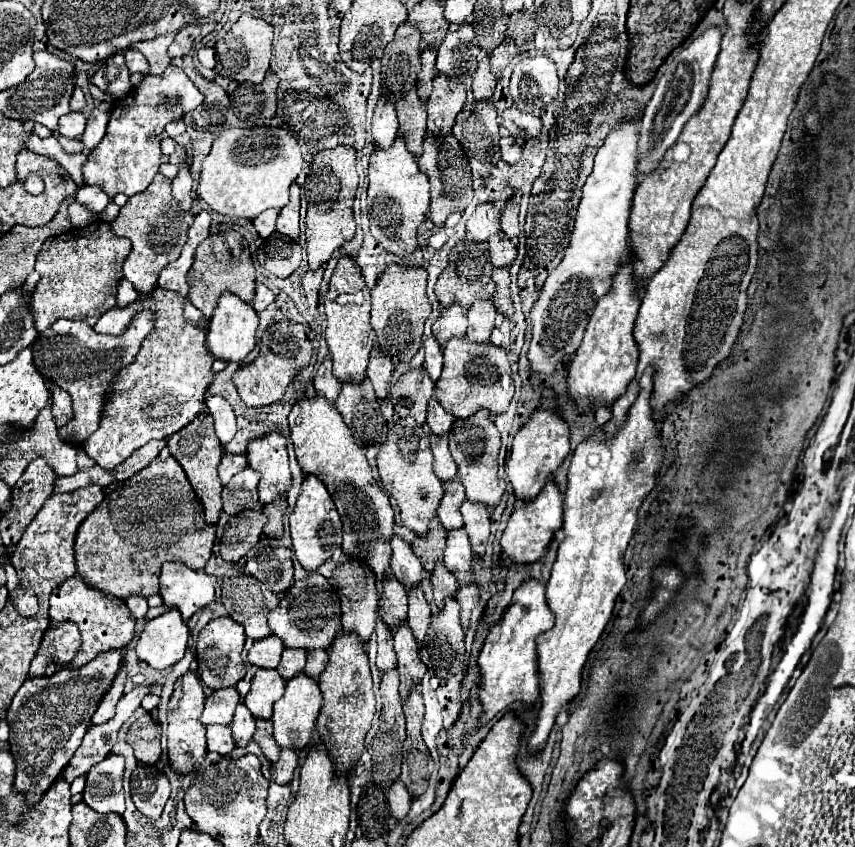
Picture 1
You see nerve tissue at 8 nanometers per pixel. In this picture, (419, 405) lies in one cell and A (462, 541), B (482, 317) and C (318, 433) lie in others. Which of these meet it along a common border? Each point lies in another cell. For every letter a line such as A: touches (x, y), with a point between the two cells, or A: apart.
A: apart
B: apart
C: apart

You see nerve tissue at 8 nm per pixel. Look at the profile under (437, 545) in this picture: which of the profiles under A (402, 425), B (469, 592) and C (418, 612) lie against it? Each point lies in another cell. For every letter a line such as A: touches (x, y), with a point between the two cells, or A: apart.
A: touches (427, 527)
B: apart
C: apart

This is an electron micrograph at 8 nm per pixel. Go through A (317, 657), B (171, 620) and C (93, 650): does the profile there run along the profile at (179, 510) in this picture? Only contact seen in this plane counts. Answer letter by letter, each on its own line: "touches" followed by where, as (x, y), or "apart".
A: apart
B: apart
C: touches (100, 589)

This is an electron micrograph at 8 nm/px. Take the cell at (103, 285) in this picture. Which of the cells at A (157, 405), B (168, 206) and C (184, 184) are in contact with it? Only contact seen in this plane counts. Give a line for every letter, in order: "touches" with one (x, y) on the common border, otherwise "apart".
A: touches (103, 314)
B: touches (130, 249)
C: apart

